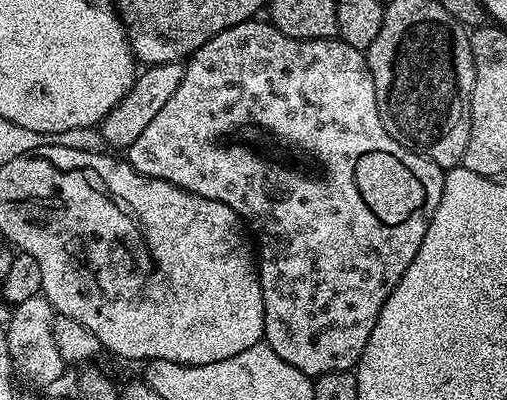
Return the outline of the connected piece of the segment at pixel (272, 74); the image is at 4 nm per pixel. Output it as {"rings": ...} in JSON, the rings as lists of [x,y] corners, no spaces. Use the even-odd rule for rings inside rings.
{"rings":[[[268,20],[257,21],[240,22],[223,32],[219,32],[215,36],[211,36],[211,40],[207,40],[207,44],[203,44],[191,55],[188,61],[185,62],[183,80],[179,80],[179,88],[175,88],[175,93],[171,96],[171,100],[167,100],[167,105],[151,119],[151,124],[147,124],[147,128],[140,134],[139,140],[135,140],[135,144],[128,146],[127,154],[129,155],[127,155],[127,161],[130,166],[135,168],[135,172],[139,172],[145,178],[158,178],[164,182],[175,184],[181,190],[197,194],[201,198],[219,200],[223,204],[227,204],[227,208],[231,208],[241,217],[242,222],[245,223],[255,239],[255,250],[259,255],[259,277],[261,280],[261,291],[263,292],[263,312],[265,313],[263,340],[281,359],[287,360],[287,364],[291,364],[291,368],[299,368],[299,372],[310,376],[326,374],[327,372],[339,372],[340,370],[352,371],[356,367],[357,361],[363,356],[363,348],[367,348],[367,336],[371,336],[371,328],[375,328],[375,320],[379,320],[379,312],[383,308],[387,296],[391,296],[395,284],[399,284],[403,272],[407,272],[411,260],[415,260],[415,252],[419,252],[419,244],[423,244],[423,236],[427,232],[427,224],[443,196],[445,170],[435,165],[431,160],[427,160],[421,154],[415,154],[403,144],[396,142],[387,132],[387,128],[383,128],[383,120],[379,120],[379,108],[375,100],[375,84],[369,71],[369,59],[362,51],[351,48],[351,44],[342,42],[340,37],[292,38],[291,36],[283,36],[283,32],[279,32],[279,28],[275,28],[272,22]]]}

